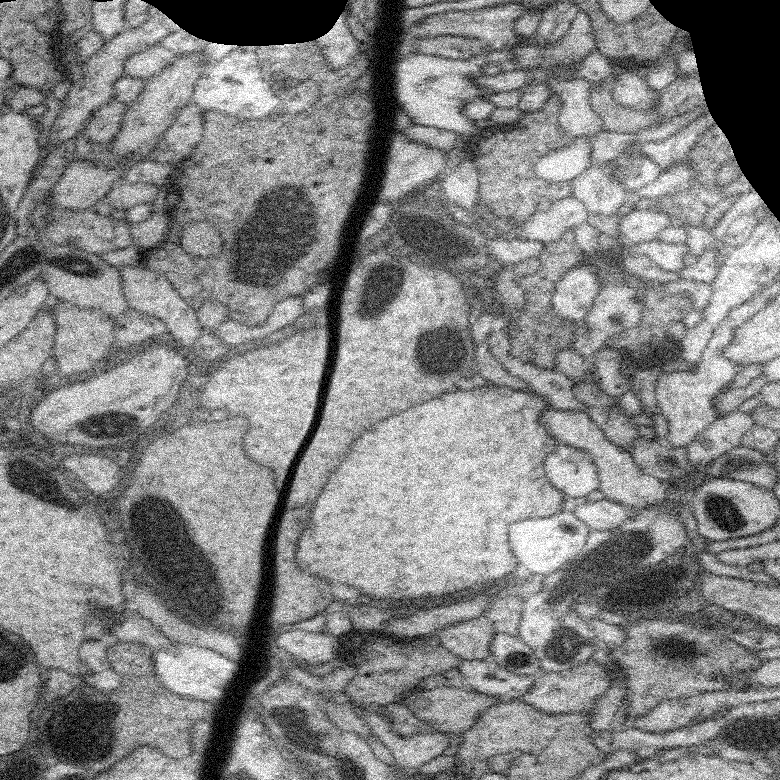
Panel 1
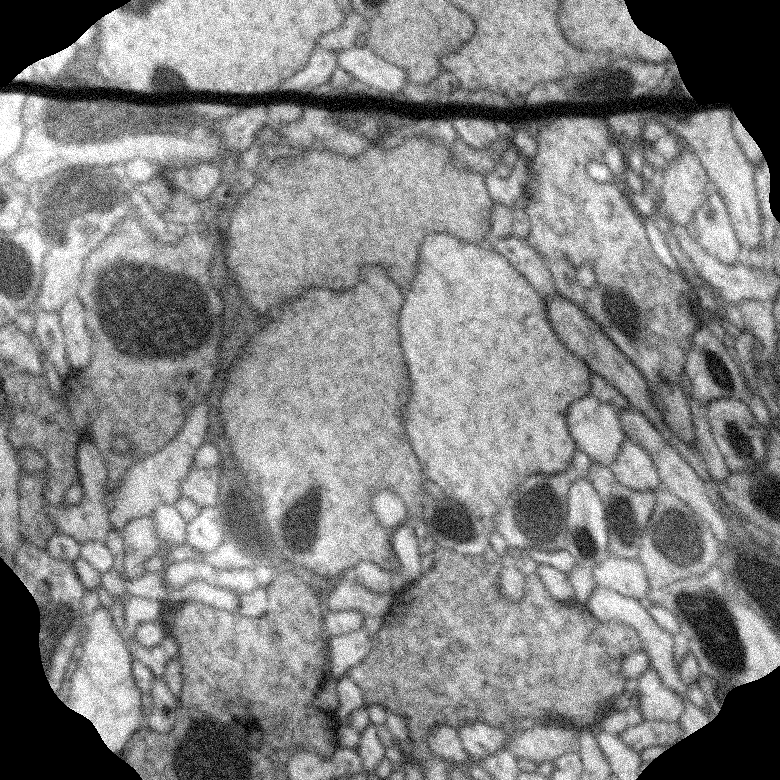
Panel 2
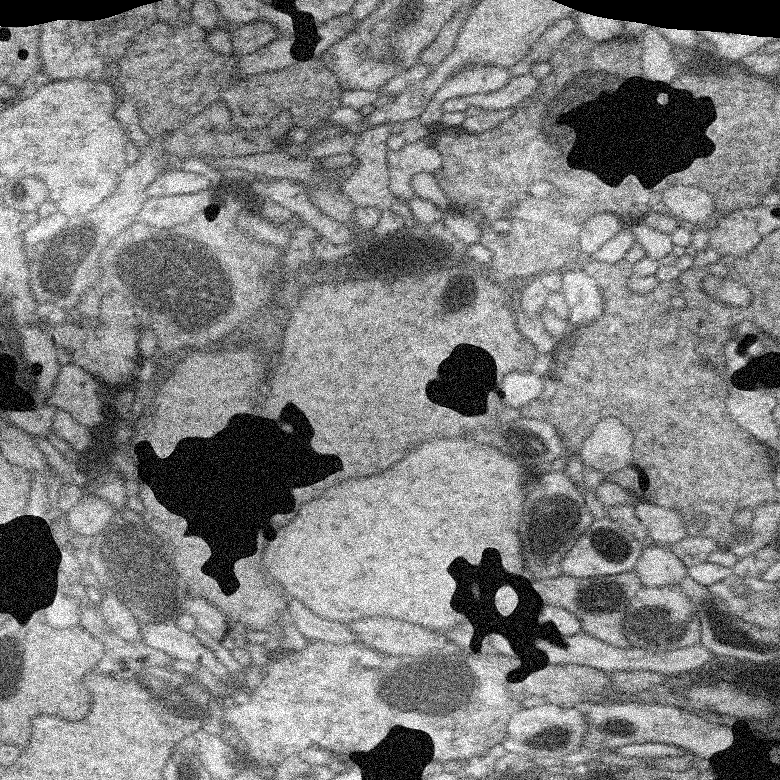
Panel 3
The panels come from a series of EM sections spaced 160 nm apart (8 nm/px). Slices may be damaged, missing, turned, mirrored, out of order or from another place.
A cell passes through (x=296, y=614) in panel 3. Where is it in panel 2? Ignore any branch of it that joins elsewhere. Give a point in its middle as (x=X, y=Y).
(x=518, y=252)

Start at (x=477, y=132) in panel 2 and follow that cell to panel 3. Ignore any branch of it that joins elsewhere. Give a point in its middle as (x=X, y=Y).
(x=169, y=638)

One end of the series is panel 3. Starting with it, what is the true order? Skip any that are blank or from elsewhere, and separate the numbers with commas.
3, 2, 1

